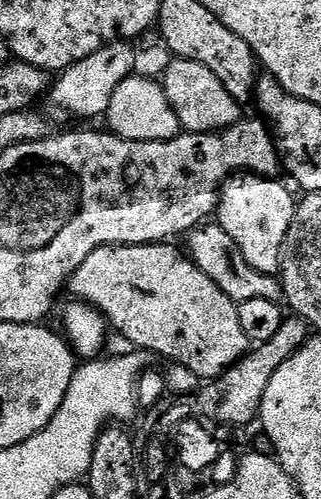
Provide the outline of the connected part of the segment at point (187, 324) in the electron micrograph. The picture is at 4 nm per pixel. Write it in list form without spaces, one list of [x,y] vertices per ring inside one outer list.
[[[171,242],[153,244],[107,244],[93,250],[72,274],[69,292],[76,301],[92,304],[112,329],[115,328],[128,340],[130,347],[151,353],[152,357],[164,356],[171,364],[180,364],[193,370],[200,381],[218,381],[229,368],[234,368],[252,347],[245,330],[241,330],[239,305],[230,300],[199,267],[191,261],[182,247],[174,248]]]

